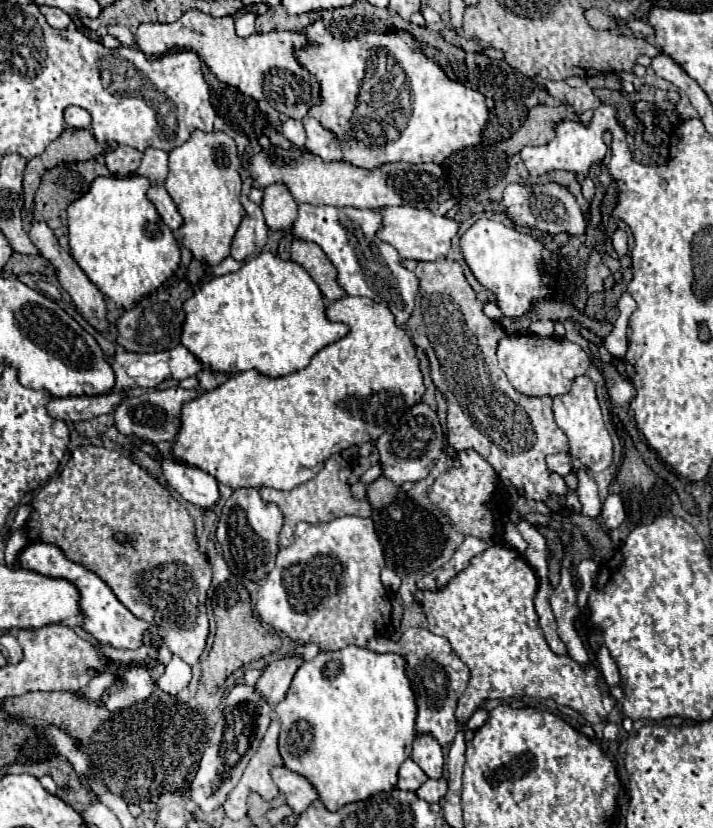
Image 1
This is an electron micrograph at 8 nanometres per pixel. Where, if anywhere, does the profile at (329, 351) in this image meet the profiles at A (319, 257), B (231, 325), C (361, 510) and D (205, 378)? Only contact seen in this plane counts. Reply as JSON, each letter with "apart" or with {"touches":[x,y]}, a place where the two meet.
{"A":{"touches":[337,300]},"B":{"touches":[310,358]},"C":{"touches":[302,482]},"D":{"touches":[215,387]}}

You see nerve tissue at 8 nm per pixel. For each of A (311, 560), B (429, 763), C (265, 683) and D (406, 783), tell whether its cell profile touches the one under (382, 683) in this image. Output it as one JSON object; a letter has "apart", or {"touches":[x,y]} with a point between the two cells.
{"A":{"touches":[345,646]},"B":{"touches":[412,746]},"C":{"touches":[289,685]},"D":{"touches":[399,769]}}

